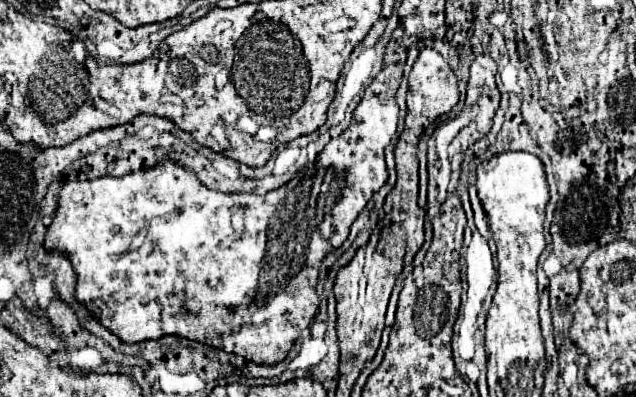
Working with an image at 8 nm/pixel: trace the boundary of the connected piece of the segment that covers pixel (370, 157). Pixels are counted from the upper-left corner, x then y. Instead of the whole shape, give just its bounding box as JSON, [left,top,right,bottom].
[44,58,403,364]

